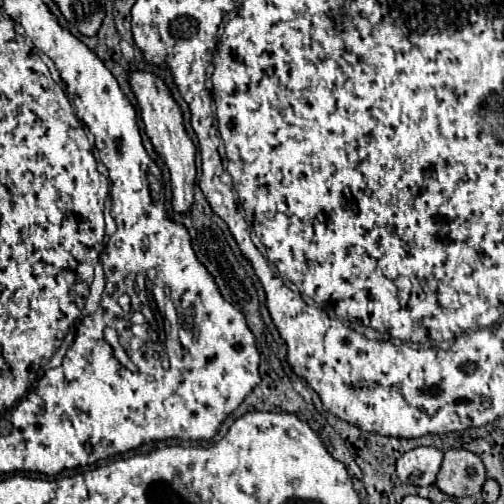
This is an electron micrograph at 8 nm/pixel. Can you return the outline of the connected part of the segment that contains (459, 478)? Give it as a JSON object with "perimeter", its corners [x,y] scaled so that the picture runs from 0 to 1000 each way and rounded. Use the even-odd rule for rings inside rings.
{"perimeter":[[[893,891],[881,899],[865,962],[893,986],[944,986],[964,954],[964,931],[948,903],[925,891]]]}

